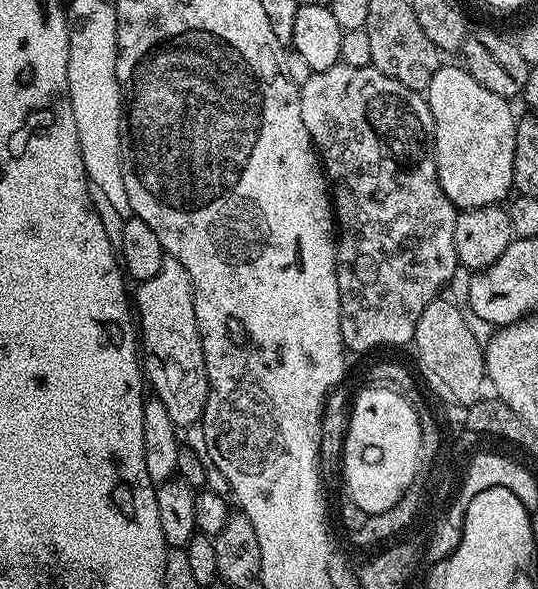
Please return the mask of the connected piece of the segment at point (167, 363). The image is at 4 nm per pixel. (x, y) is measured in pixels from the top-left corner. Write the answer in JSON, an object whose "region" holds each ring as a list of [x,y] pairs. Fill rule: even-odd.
{"region":[[[167,257],[164,259],[164,263],[160,267],[160,271],[156,271],[156,275],[152,275],[152,279],[141,282],[137,286],[138,289],[138,301],[136,297],[136,321],[140,326],[140,349],[144,354],[144,377],[150,385],[154,388],[153,396],[160,403],[164,403],[164,407],[168,407],[168,416],[172,418],[172,423],[175,427],[189,427],[197,425],[201,422],[202,412],[206,406],[206,400],[210,394],[210,380],[206,378],[206,360],[204,359],[204,351],[202,350],[202,336],[198,330],[198,324],[196,323],[196,307],[194,306],[194,284],[192,279],[188,275],[186,268],[176,260],[175,257]]]}

